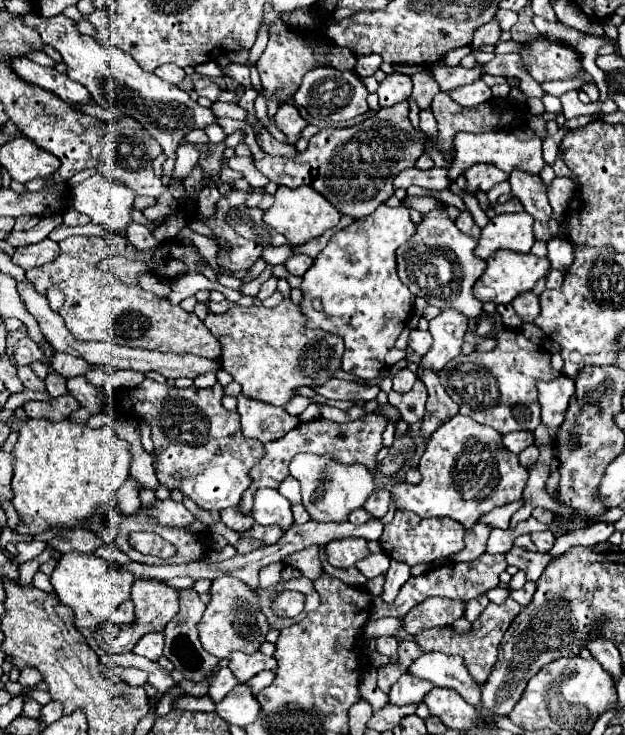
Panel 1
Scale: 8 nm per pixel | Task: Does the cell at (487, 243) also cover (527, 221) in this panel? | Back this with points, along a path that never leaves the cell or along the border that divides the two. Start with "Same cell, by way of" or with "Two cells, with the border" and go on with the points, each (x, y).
Same cell, by way of (506, 234), (521, 220)

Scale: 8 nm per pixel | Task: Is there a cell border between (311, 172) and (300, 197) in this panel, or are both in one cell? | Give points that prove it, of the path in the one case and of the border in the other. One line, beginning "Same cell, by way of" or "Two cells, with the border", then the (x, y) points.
Two cells, with the border (279, 186), (288, 186), (295, 189), (299, 188), (299, 186), (309, 185), (313, 190), (322, 194), (342, 215)

